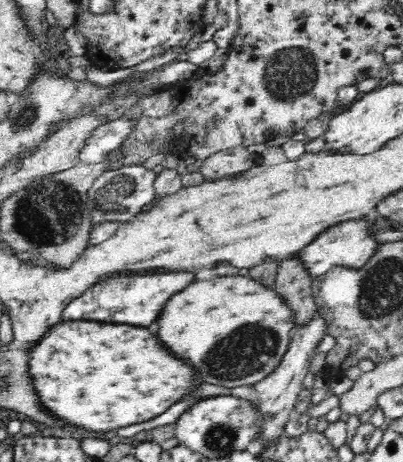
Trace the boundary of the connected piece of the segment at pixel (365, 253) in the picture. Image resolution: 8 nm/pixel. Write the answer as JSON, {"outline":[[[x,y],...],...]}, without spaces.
{"outline":[[[365,217],[344,220],[324,230],[299,256],[311,271],[311,277],[321,276],[335,267],[361,268],[380,250],[381,242],[375,238],[373,222]]]}

